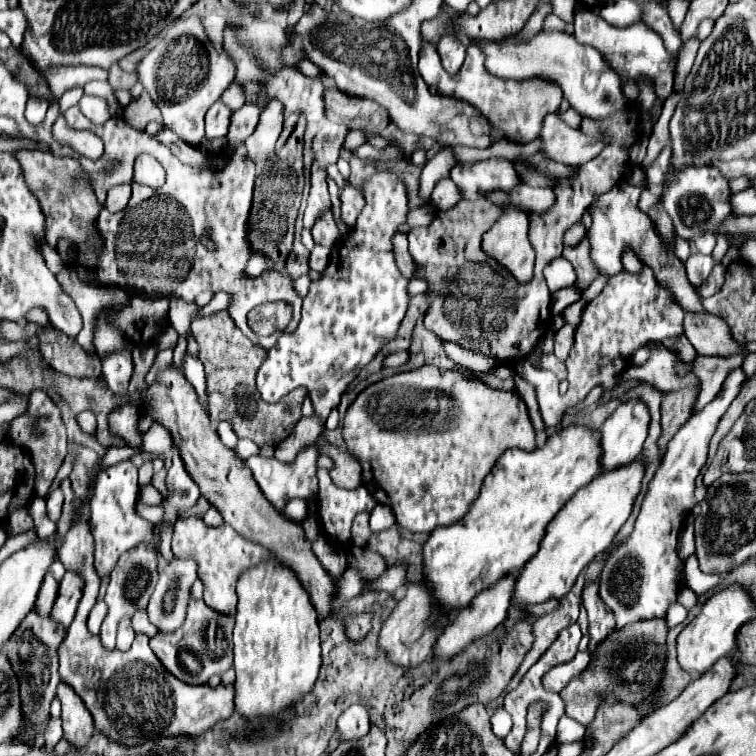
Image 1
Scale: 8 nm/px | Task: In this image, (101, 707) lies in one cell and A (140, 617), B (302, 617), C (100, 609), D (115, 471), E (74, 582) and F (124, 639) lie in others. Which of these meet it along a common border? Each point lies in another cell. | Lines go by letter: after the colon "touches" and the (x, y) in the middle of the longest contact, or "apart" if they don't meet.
A: touches (142, 633)
B: touches (234, 697)
C: touches (86, 621)
D: touches (93, 540)
E: touches (82, 594)
F: touches (129, 648)

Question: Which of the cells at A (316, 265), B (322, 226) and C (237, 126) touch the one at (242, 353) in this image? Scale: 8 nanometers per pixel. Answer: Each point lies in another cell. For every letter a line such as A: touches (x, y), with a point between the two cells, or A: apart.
A: apart
B: apart
C: apart

